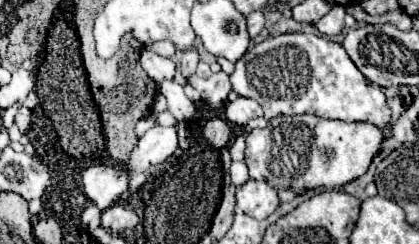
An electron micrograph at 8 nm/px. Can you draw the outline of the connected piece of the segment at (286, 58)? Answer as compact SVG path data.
M284 33L276 37L266 37L262 43L252 45L234 65L234 73L230 75L232 91L240 97L250 97L258 101L264 109L264 119L274 119L278 115L318 115L322 119L340 119L340 121L366 121L376 125L384 139L392 137L392 111L388 107L386 95L382 87L374 87L348 59L344 47L328 37L308 35L308 33Z

